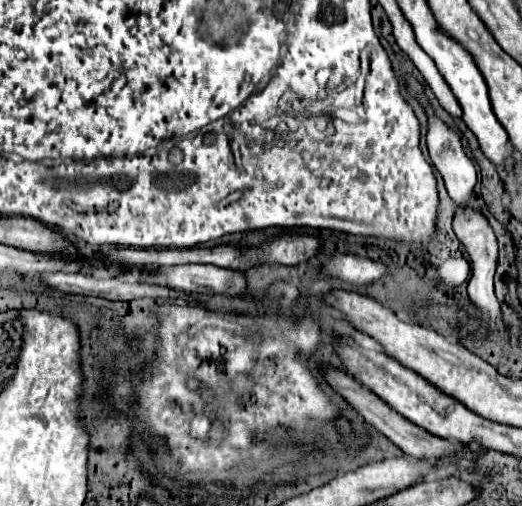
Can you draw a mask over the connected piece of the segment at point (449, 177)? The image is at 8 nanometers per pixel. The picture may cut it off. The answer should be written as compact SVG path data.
M406 76L404 80L406 80L406 88L408 88L408 92L410 92L410 94L412 94L412 96L424 106L424 112L426 112L426 116L428 116L426 146L428 146L430 160L432 160L434 168L440 172L440 176L442 176L442 180L444 180L444 184L446 184L446 190L448 190L450 198L458 204L458 208L464 208L464 206L468 206L468 198L470 198L472 188L474 188L474 184L476 184L476 168L474 168L474 162L466 156L458 132L452 130L452 128L448 128L442 120L436 118L434 110L432 110L430 104L428 104L428 98L426 98L426 94L424 94L422 84L420 84L414 76Z

